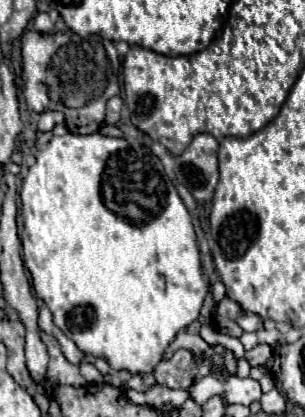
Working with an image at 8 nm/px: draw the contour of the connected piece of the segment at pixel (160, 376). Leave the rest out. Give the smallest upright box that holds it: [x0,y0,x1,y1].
[153,349,197,389]

